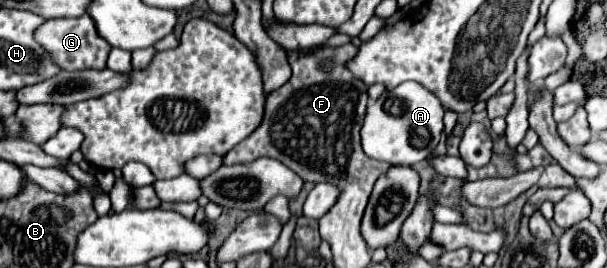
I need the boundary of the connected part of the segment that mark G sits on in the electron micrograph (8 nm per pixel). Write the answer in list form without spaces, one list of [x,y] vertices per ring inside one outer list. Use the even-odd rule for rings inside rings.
[[[90,16],[48,20],[36,30],[34,36],[36,36],[36,42],[42,44],[54,56],[54,60],[58,62],[58,66],[62,70],[86,70],[86,68],[102,70],[102,68],[106,68],[106,60],[108,60],[108,54],[110,54],[110,44],[106,44],[106,40],[102,40],[98,36]]]

